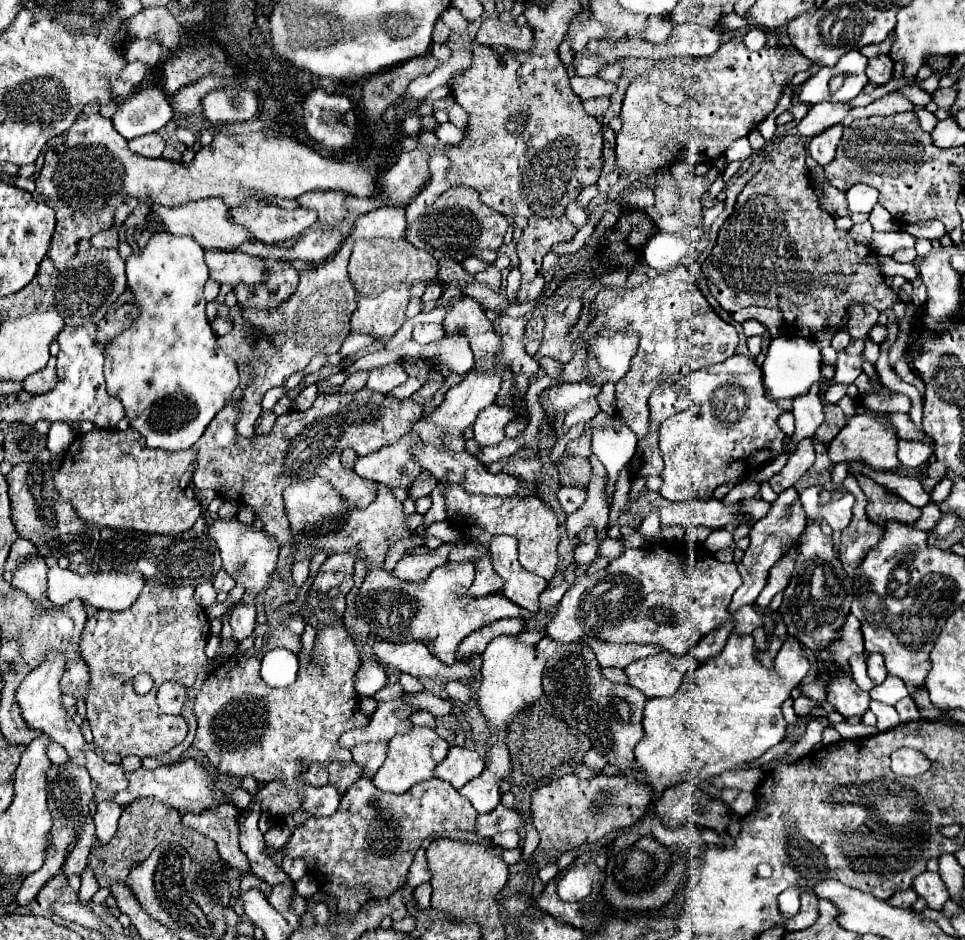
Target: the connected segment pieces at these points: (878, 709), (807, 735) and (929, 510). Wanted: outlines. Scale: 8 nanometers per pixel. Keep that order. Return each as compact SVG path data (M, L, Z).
M870 702L870 710L878 718L876 726L880 728L880 732L882 730L892 730L894 726L900 724L900 716L898 716L894 706L888 706L888 704L882 704L882 702Z
M810 720L808 722L808 726L806 726L806 732L804 732L804 736L798 740L798 744L796 744L796 748L794 750L790 750L788 754L806 754L806 750L812 750L812 746L814 744L818 744L820 740L822 740L822 724L818 724L818 722L814 722L814 720Z
M928 502L928 504L922 508L920 520L914 522L914 524L908 524L908 526L910 526L910 528L920 528L920 530L930 530L930 528L938 522L938 506L940 506L940 504Z

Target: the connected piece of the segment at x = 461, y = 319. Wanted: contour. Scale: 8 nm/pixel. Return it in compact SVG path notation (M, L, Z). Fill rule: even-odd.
M462 296L452 304L444 316L444 328L448 332L466 334L474 352L476 370L488 368L488 360L500 352L500 338L492 332L492 324L486 318L484 308L468 296Z

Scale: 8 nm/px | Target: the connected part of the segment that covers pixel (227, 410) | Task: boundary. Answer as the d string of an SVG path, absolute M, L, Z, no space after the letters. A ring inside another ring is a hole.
M240 364L238 374L240 384L232 392L228 404L216 414L208 432L204 432L204 436L194 444L198 448L198 458L192 482L196 490L212 488L224 500L252 506L256 516L264 522L264 532L274 536L280 544L288 544L292 538L290 522L282 504L282 490L288 484L310 476L322 476L334 484L342 498L364 508L374 500L376 484L346 470L340 464L342 450L352 448L358 454L372 454L384 446L398 444L422 418L422 408L412 398L398 400L364 388L354 394L318 394L316 402L306 412L290 410L278 416L270 434L242 438L236 432L238 402L244 388L252 382L254 370L250 364Z

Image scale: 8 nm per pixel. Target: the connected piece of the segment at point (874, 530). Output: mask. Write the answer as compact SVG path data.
M849 474L843 482L843 487L854 495L853 516L848 528L842 532L840 544L840 562L846 574L854 581L856 568L864 562L866 554L884 538L886 530L882 526L874 526L866 518L867 497L859 487L856 478Z

